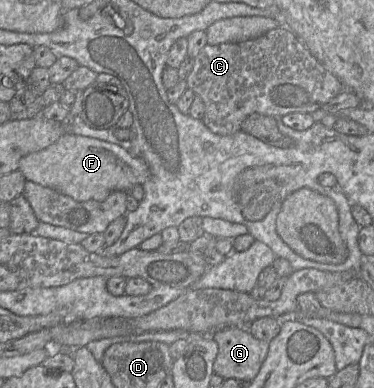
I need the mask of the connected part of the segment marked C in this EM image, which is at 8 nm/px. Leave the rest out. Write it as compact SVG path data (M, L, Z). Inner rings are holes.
M280 26L260 37L244 42L206 44L195 57L193 68L186 82L188 88L204 102L203 123L213 133L221 136L241 131L243 121L254 113L275 118L296 112L313 113L344 89L342 82L326 70L286 26Z

